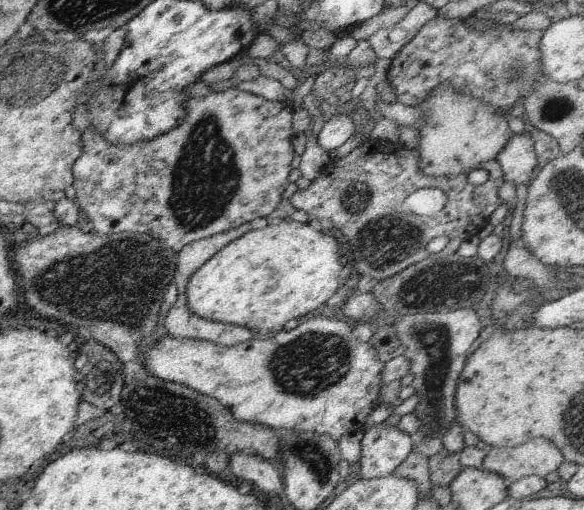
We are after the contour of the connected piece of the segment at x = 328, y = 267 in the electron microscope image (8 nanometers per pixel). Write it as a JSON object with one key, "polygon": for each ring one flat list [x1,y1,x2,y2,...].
{"polygon":[[284,219,279,225,255,229,228,243,222,251,210,257,188,281,186,299,188,309,202,319,240,325,251,331,281,331,292,319,305,319,320,310,320,305,330,299,342,285,342,257,340,238,322,233,318,225]]}

